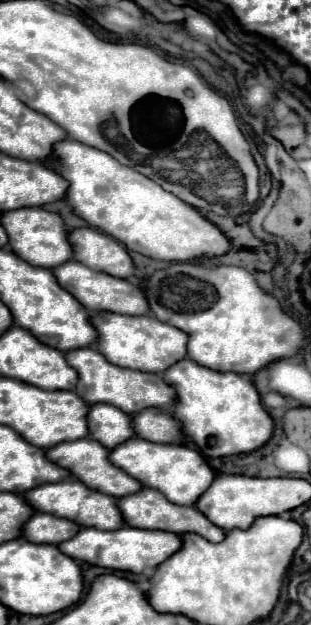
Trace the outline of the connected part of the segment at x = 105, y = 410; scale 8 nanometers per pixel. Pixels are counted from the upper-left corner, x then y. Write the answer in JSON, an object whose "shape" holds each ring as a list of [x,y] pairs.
{"shape":[[[91,404],[87,424],[89,436],[109,450],[135,436],[129,414],[113,408],[111,404]]]}

